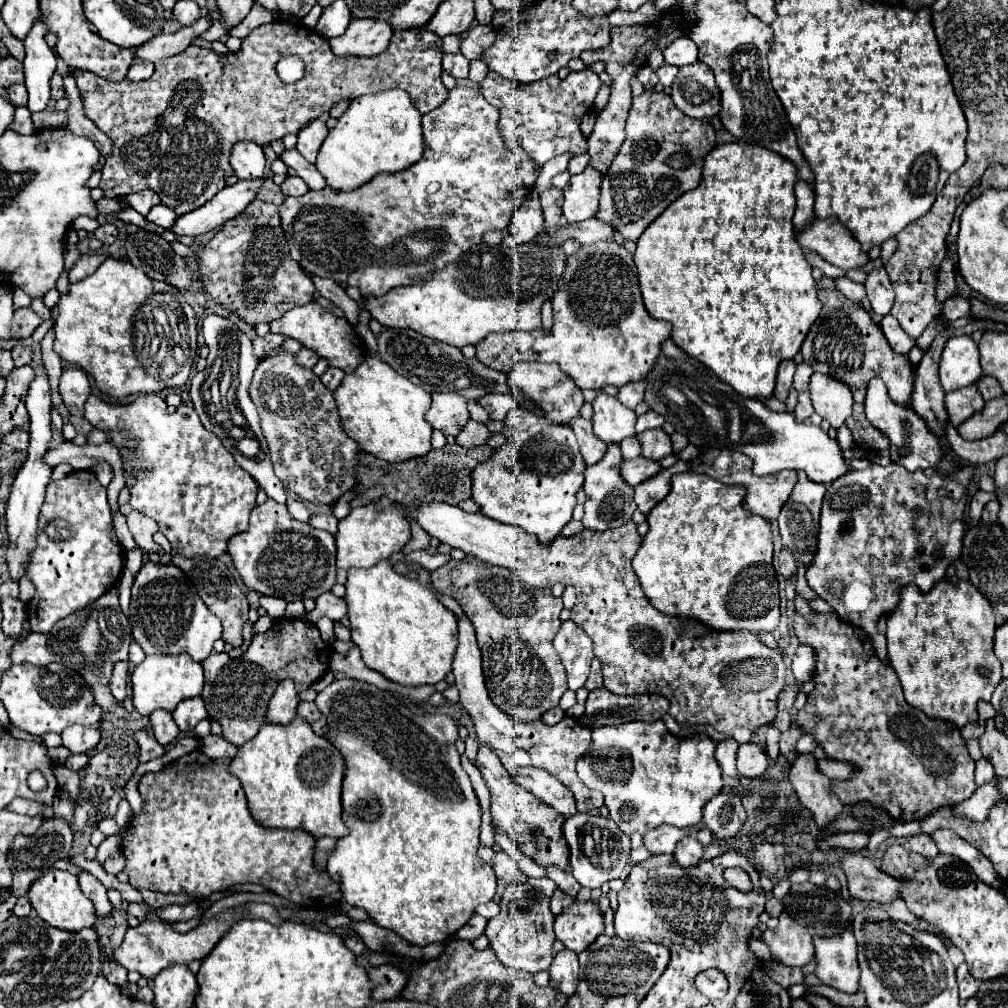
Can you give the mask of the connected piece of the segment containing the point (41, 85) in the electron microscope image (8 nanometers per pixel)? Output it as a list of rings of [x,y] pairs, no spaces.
[[[38,18],[32,32],[26,36],[26,58],[24,58],[24,84],[28,88],[30,100],[28,110],[32,114],[46,110],[50,102],[50,78],[56,72],[56,56],[52,48],[44,42],[46,26]]]

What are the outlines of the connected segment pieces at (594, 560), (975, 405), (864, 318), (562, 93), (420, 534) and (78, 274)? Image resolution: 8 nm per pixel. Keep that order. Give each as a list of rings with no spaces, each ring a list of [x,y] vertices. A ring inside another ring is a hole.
[[[444,502],[424,504],[414,512],[414,516],[430,536],[488,564],[510,568],[518,578],[534,588],[550,588],[556,582],[574,586],[578,602],[572,608],[572,620],[576,620],[576,624],[580,624],[592,638],[594,656],[602,662],[604,686],[610,692],[626,696],[662,694],[670,700],[670,716],[680,724],[710,724],[718,732],[730,732],[734,728],[748,728],[754,732],[756,728],[774,722],[778,692],[786,682],[786,664],[782,654],[764,646],[752,632],[716,632],[714,628],[700,624],[700,620],[684,620],[658,612],[650,600],[646,600],[632,568],[632,558],[642,542],[632,520],[614,530],[592,532],[590,528],[584,528],[574,536],[556,536],[556,540],[540,544],[536,536],[526,534],[522,528],[490,520],[482,512],[468,514],[462,508]]]
[[[976,384],[946,394],[946,410],[952,426],[960,426],[976,412],[982,412],[982,408],[984,408],[984,398],[980,396],[980,390],[976,388]]]
[[[824,288],[818,290],[818,300],[822,302],[822,312],[802,344],[804,360],[808,360],[816,372],[836,374],[852,388],[854,410],[846,420],[846,426],[852,430],[856,446],[862,450],[888,450],[888,436],[882,436],[880,430],[872,428],[864,416],[864,392],[868,380],[880,376],[888,388],[890,398],[894,398],[894,402],[900,406],[908,406],[914,384],[914,366],[906,354],[896,354],[890,348],[880,324],[872,320],[864,306],[850,302],[838,290]]]
[[[590,70],[570,72],[568,78],[548,76],[548,80],[536,80],[536,84],[516,84],[504,80],[496,72],[488,72],[480,90],[484,98],[500,110],[500,132],[510,148],[522,148],[538,164],[548,162],[560,154],[586,154],[588,140],[580,130],[582,116],[592,108],[596,92],[600,90],[600,78]]]
[[[412,526],[412,540],[404,546],[404,554],[410,554],[414,550],[424,550],[430,544],[430,536],[420,528],[420,526]]]
[[[102,252],[102,254],[86,254],[86,256],[82,256],[82,258],[74,264],[74,268],[68,272],[68,280],[70,280],[70,282],[78,282],[78,280],[86,278],[88,274],[96,272],[96,268],[98,268],[106,258],[110,258],[108,252]]]

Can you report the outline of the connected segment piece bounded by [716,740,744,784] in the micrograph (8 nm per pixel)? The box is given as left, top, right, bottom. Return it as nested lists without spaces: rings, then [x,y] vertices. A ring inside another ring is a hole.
[[[722,740],[716,744],[716,760],[718,760],[724,776],[734,778],[740,784],[744,776],[740,776],[740,772],[736,772],[736,752],[738,752],[736,740]]]

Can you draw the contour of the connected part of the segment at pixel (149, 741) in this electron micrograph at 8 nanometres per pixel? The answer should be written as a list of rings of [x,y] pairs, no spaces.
[[[144,730],[136,732],[136,736],[134,736],[134,738],[136,738],[138,746],[140,746],[140,754],[138,754],[140,764],[150,762],[150,760],[154,760],[154,758],[160,758],[160,756],[164,754],[164,748],[156,742],[156,738],[150,738]]]

